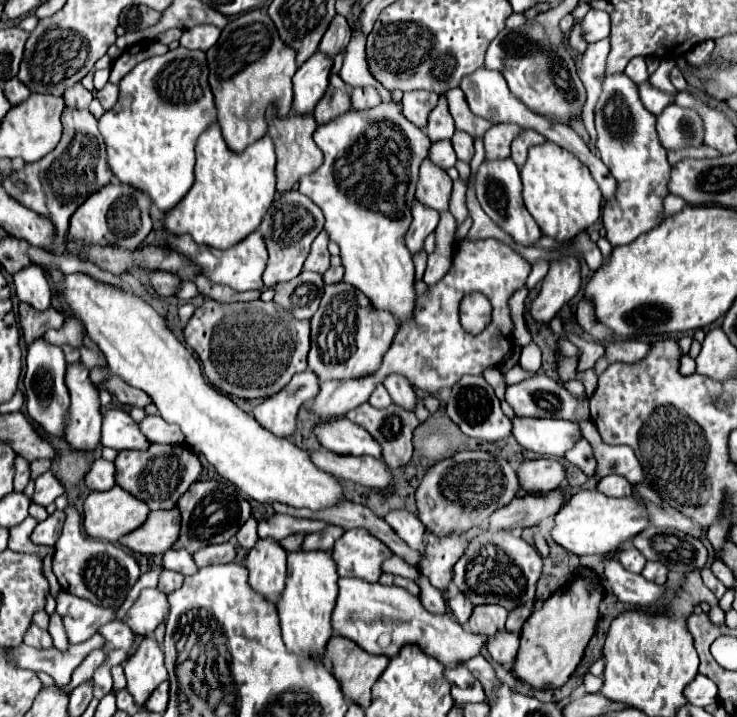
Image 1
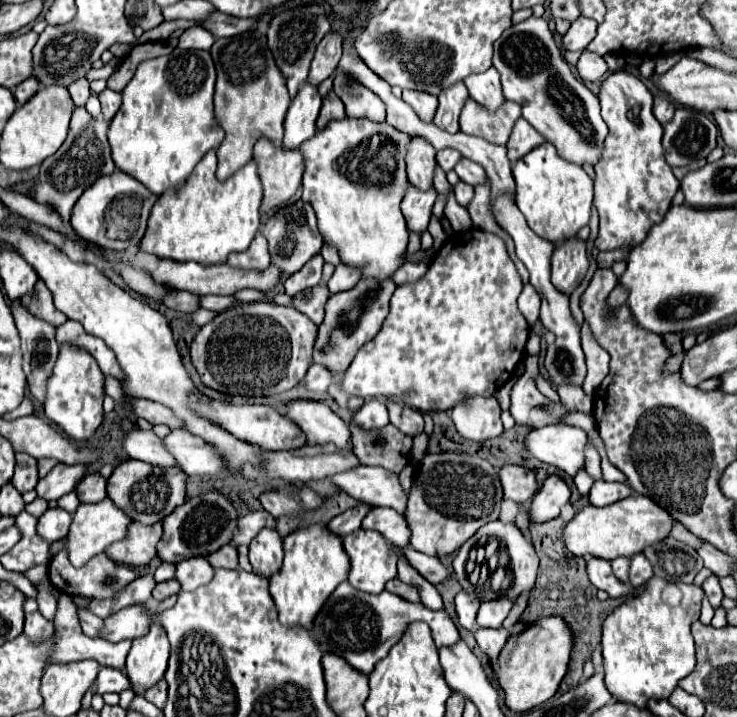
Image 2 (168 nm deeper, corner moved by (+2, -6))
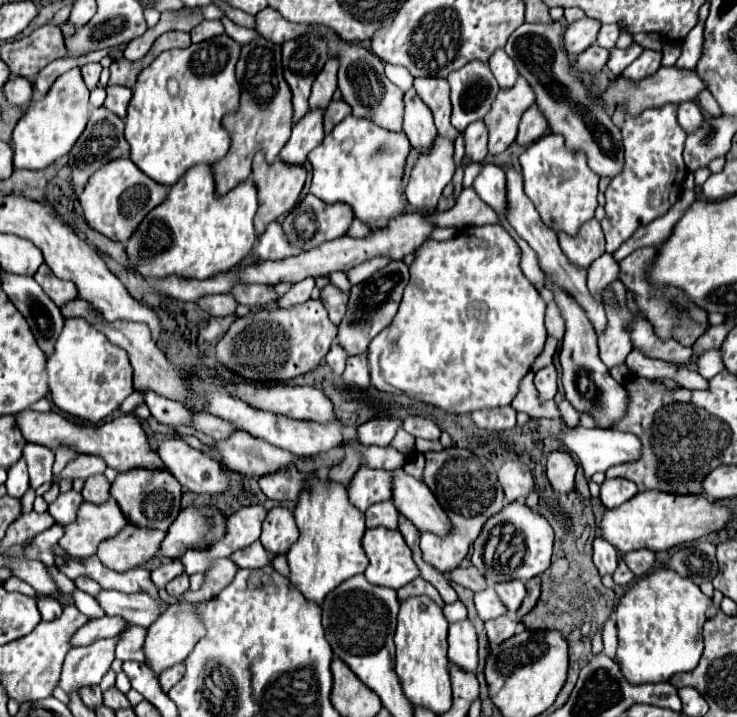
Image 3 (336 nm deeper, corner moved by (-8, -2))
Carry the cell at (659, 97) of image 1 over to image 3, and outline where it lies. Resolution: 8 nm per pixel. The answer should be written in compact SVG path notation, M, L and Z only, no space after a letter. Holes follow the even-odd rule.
M696 102L678 104L678 122L688 134L698 130L698 126L702 124L702 110L698 108L698 104Z

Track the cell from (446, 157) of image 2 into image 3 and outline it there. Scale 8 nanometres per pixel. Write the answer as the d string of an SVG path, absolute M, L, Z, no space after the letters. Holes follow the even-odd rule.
M484 120L472 122L466 128L466 156L470 156L474 162L484 162L488 156L486 142L488 142L488 130Z

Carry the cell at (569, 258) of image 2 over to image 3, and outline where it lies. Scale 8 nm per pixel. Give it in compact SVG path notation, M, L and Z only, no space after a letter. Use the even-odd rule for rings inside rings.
M596 218L586 222L576 236L560 232L558 240L566 258L582 268L588 268L596 258L604 254L604 232Z

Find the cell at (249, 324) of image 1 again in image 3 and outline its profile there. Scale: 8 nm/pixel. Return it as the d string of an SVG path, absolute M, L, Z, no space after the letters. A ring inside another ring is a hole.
M308 300L294 308L258 308L238 318L216 346L216 358L228 370L248 382L286 382L314 370L336 340L338 328L330 322L320 300Z

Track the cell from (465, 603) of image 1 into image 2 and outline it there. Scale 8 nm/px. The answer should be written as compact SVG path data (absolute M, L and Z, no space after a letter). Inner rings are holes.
M460 592L460 594L456 594L454 604L456 604L458 622L460 622L466 630L474 632L474 630L476 630L476 612L478 612L478 606L480 606L480 598L476 598L474 594Z

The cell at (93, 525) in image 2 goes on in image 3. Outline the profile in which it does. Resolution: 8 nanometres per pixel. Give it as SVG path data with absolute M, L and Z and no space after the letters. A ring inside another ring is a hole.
M112 498L100 506L82 502L76 520L70 526L64 526L64 536L58 544L72 558L88 558L96 554L102 540L116 536L126 524L124 514Z

